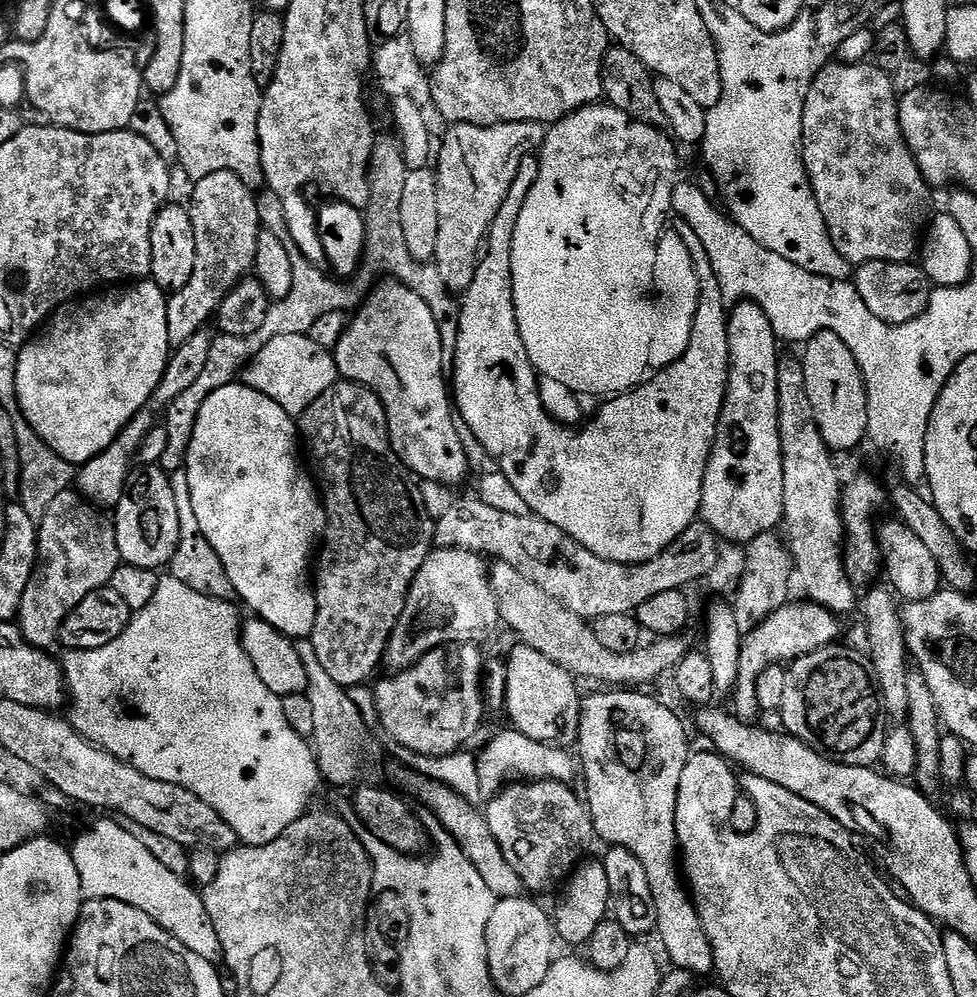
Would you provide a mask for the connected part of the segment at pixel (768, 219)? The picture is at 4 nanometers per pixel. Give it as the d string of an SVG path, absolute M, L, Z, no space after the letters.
M800 20L800 24L794 24L792 31L784 32L784 36L760 36L753 30L732 30L721 36L719 33L716 50L720 55L722 98L718 98L713 108L707 109L702 149L708 163L707 171L719 191L724 191L731 219L742 226L754 242L766 246L766 250L774 250L774 254L782 254L786 262L794 262L794 266L802 266L802 270L810 270L810 274L831 280L848 280L853 275L854 265L838 254L826 230L826 222L812 193L812 183L804 169L802 151L804 95L808 93L812 79L835 57L839 45L832 36L816 36L812 20Z

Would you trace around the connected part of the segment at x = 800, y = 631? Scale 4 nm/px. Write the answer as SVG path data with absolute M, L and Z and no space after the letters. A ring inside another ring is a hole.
M811 602L803 603L784 603L780 609L770 613L752 633L743 637L738 658L738 678L730 696L730 699L736 703L734 714L738 719L752 722L755 721L755 716L758 716L756 683L758 674L762 674L762 670L766 670L766 666L794 661L819 648L828 648L841 639L839 637L840 624L836 621L839 620L837 613Z

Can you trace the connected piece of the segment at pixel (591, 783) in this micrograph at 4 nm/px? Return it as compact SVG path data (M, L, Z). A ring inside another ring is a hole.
M600 691L604 692L583 697L578 737L578 760L582 765L582 776L584 772L584 780L588 783L586 807L592 816L595 835L601 836L606 842L605 845L630 850L630 854L634 854L634 858L642 862L642 870L646 870L646 878L652 891L652 906L656 913L655 931L660 932L660 940L664 943L669 958L673 960L671 963L697 977L704 976L707 972L711 973L714 968L712 943L707 940L696 908L682 883L675 832L678 786L683 766L690 755L684 724L666 705L659 704L652 696L643 696L640 693L643 691Z

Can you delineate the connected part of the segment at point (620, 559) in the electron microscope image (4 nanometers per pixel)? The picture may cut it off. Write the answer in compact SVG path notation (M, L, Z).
M535 155L527 156L522 158L522 166L518 166L518 174L514 178L514 182L510 186L510 194L506 194L506 202L502 202L502 206L498 209L498 214L494 214L494 222L490 226L488 231L488 238L486 241L486 247L483 249L482 255L480 257L480 263L476 265L476 273L474 274L474 282L470 282L467 292L463 295L463 298L459 301L460 306L460 333L458 334L458 342L456 343L456 350L454 353L454 359L456 359L456 384L454 380L454 408L458 413L459 419L462 421L463 427L469 428L472 431L472 436L479 447L484 448L488 451L488 459L499 471L504 473L504 476L509 479L510 485L514 486L515 490L518 492L519 497L526 502L529 513L533 516L540 516L546 522L551 524L557 524L558 530L562 530L570 538L574 538L574 542L578 542L582 546L586 546L586 550L590 550L598 558L603 560L609 560L610 562L618 562L619 564L641 564L646 562L650 558L654 558L658 554L662 554L662 550L666 550L671 546L676 540L680 539L680 535L689 528L691 524L697 523L699 514L700 514L700 499L702 498L702 482L704 481L704 475L706 474L706 466L708 465L708 459L712 453L712 443L716 440L716 427L720 421L720 411L724 405L724 389L728 387L728 359L730 358L730 350L728 349L728 312L726 311L726 306L722 302L722 296L718 290L718 282L714 278L714 270L710 266L710 258L706 258L706 250L702 250L698 246L693 247L692 258L694 270L697 274L697 280L700 283L700 304L696 308L696 316L692 319L692 337L688 343L688 347L683 349L679 353L680 357L669 366L665 372L660 372L652 381L649 379L647 381L648 388L645 386L637 386L631 389L630 394L620 394L615 397L616 404L606 404L610 402L604 402L604 405L600 408L600 420L592 420L588 424L588 436L571 436L569 429L565 425L561 424L560 421L552 419L552 416L549 412L544 409L544 403L540 397L540 386L538 383L538 373L535 368L533 368L530 358L526 354L526 346L522 342L522 334L518 330L518 318L516 317L516 307L514 306L514 294L512 293L512 240L514 238L514 226L518 226L518 214L522 214L522 206L526 202L526 198L530 194L530 190L534 186L534 182L538 178L538 170L540 169L540 161Z

